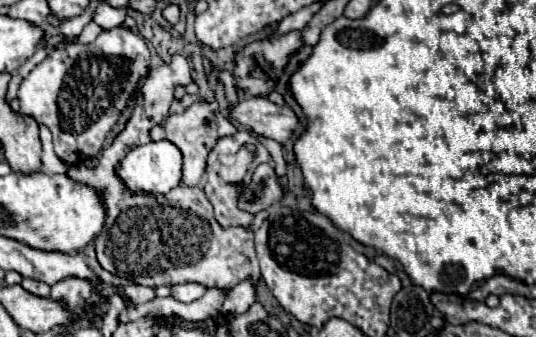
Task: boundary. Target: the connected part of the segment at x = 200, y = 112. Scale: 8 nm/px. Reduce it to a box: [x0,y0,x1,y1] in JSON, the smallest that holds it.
[164,101,236,187]

